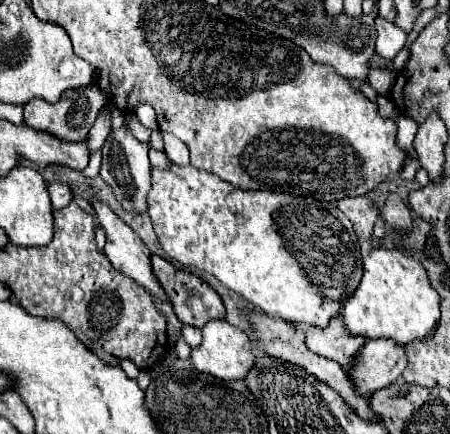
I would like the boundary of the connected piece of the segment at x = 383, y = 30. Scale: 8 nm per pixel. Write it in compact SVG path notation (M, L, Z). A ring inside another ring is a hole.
M380 16L376 18L376 30L378 30L376 52L388 60L394 60L396 54L406 46L406 34L400 32L400 28L396 28L396 24L382 20Z

